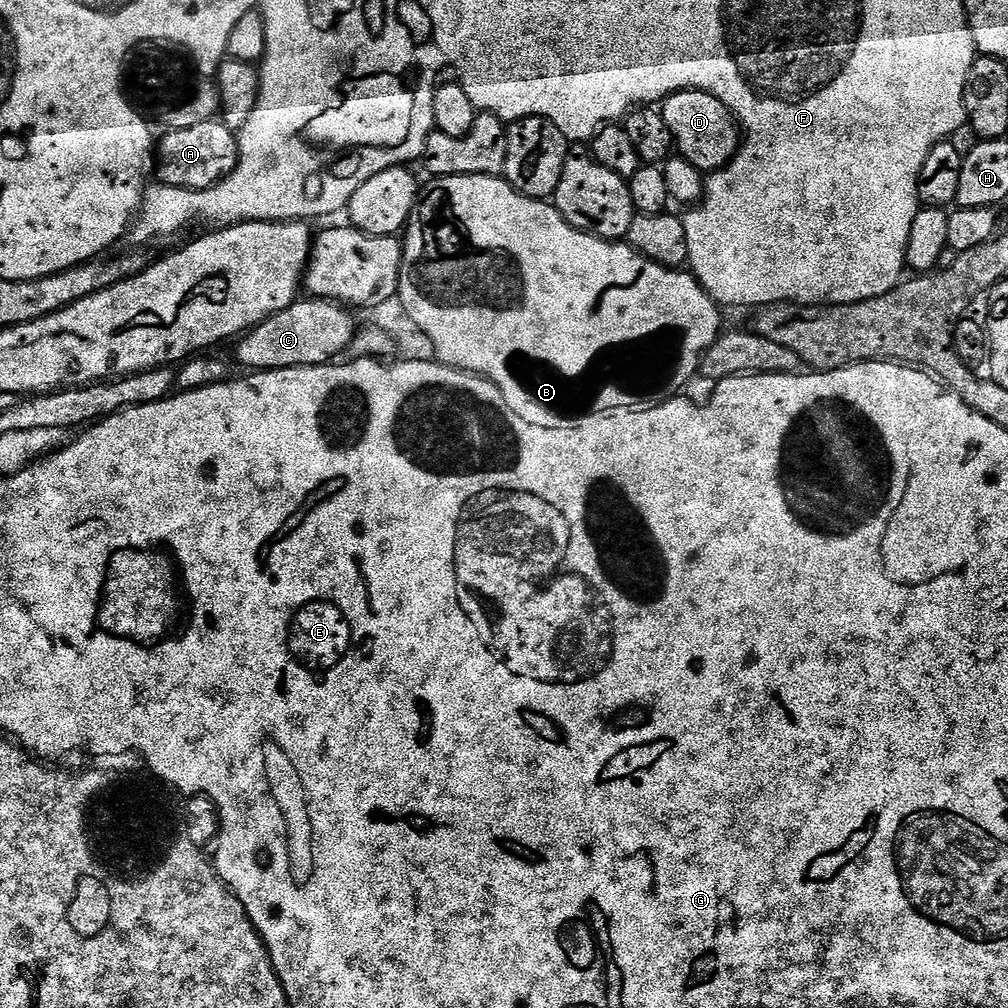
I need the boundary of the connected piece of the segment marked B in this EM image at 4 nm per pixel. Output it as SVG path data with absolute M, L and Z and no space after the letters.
M441 176L431 181L432 185L423 189L422 195L417 199L414 210L410 214L407 225L402 233L402 243L404 253L402 254L402 266L400 267L400 290L398 301L404 307L404 312L420 327L420 332L432 343L432 348L437 352L439 363L449 364L452 368L461 368L464 372L475 372L477 376L484 376L487 380L492 380L502 390L502 398L518 414L518 418L526 418L534 426L546 426L547 428L566 428L570 422L581 420L584 416L593 416L596 412L615 412L626 408L647 408L654 404L662 404L666 400L671 400L680 392L695 376L700 372L700 362L703 360L706 350L715 340L720 337L722 325L720 325L721 305L709 298L706 290L700 285L691 271L680 268L663 268L658 262L646 258L637 252L631 244L627 242L617 242L614 240L603 240L597 236L591 236L589 232L578 230L562 218L562 214L548 200L535 200L529 196L524 196L517 192L507 180L499 176Z

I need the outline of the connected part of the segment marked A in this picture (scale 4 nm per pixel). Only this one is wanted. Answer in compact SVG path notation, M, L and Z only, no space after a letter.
M223 119L207 120L198 126L173 128L158 140L158 176L172 188L206 190L227 178L240 157L237 133L227 128Z

